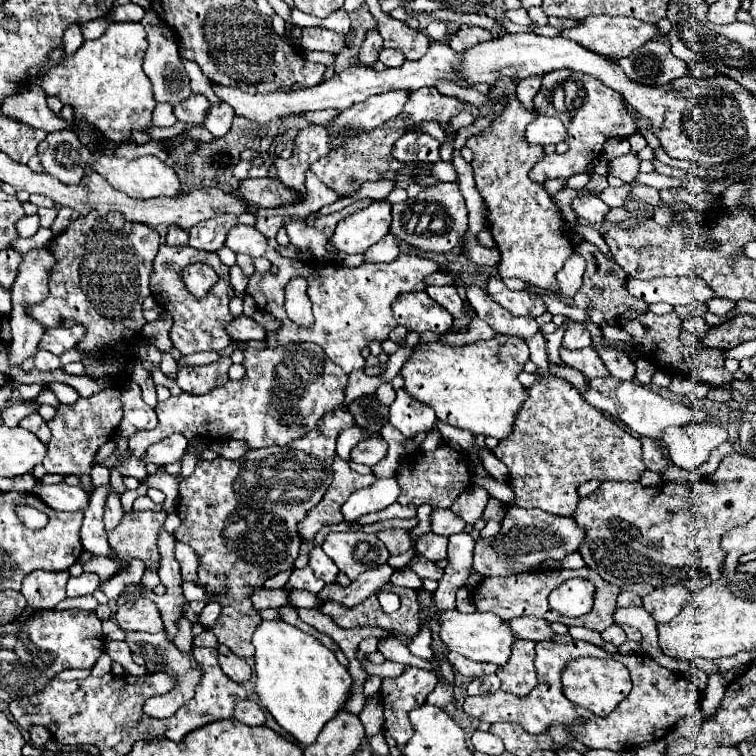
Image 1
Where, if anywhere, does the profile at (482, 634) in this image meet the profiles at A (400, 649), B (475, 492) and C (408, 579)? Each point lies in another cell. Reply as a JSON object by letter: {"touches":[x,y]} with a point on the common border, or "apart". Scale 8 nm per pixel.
{"A":"apart","B":"apart","C":"apart"}

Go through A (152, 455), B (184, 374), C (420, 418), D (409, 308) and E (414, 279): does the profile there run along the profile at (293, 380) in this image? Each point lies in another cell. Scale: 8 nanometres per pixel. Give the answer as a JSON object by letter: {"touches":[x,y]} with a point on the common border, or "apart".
{"A":{"touches":[160,440]},"B":{"touches":[205,392]},"C":"apart","D":"apart","E":{"touches":[316,344]}}

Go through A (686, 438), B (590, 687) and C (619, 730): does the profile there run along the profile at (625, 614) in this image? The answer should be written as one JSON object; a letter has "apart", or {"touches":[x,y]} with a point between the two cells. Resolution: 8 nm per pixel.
{"A":"apart","B":"apart","C":{"touches":[662,665]}}

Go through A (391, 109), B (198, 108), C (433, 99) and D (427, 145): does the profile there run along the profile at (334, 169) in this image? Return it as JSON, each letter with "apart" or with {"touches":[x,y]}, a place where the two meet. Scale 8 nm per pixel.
{"A":{"touches":[372,129]},"B":"apart","C":{"touches":[405,122]},"D":{"touches":[392,148]}}

